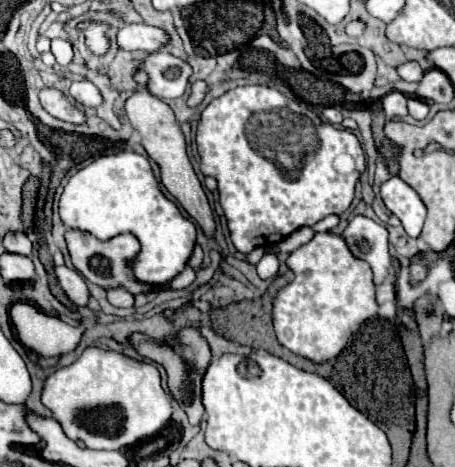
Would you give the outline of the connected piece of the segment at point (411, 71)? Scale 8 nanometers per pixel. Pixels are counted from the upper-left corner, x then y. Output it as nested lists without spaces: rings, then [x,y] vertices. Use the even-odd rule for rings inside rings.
[[[404,62],[402,66],[396,68],[396,72],[406,82],[420,82],[424,76],[424,70],[418,66],[418,62]]]

